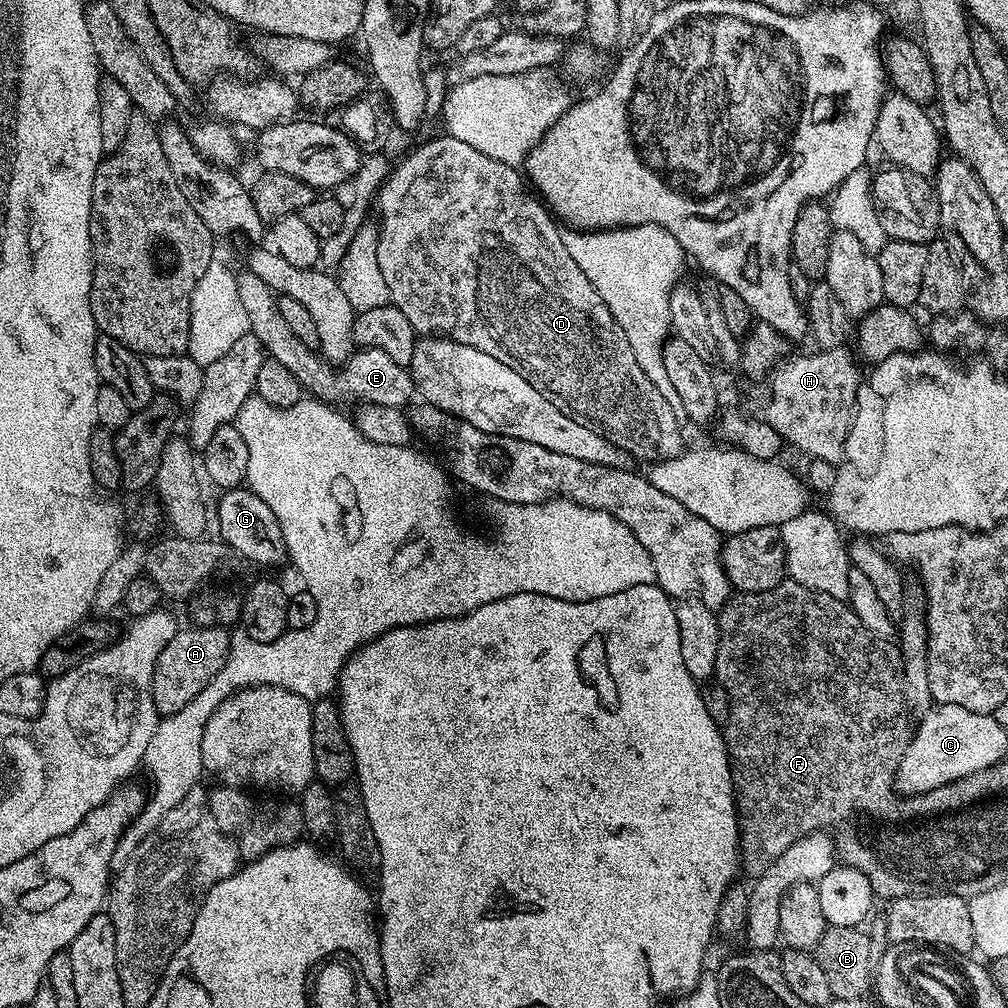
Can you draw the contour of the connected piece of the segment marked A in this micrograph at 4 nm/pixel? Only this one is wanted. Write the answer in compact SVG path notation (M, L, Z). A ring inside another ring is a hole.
M195 626L181 627L166 642L166 646L158 654L154 674L152 675L152 701L161 717L174 714L222 670L228 657L228 642L230 632L227 628L197 628Z

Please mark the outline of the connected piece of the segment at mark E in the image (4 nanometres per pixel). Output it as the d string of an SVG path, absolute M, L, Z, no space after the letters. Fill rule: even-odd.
M244 270L237 275L236 281L238 298L242 298L242 306L246 306L249 333L258 338L258 342L271 359L286 366L286 370L290 370L290 374L298 378L301 389L305 393L333 406L344 404L347 400L356 400L355 402L360 404L377 404L403 409L413 399L411 396L414 396L414 385L409 369L405 365L394 362L390 354L382 354L382 350L373 348L353 351L351 358L343 361L341 368L344 369L339 372L336 369L339 367L335 363L325 360L309 345L294 338L290 326L282 322L282 314L278 314L277 293L268 288L260 276Z

